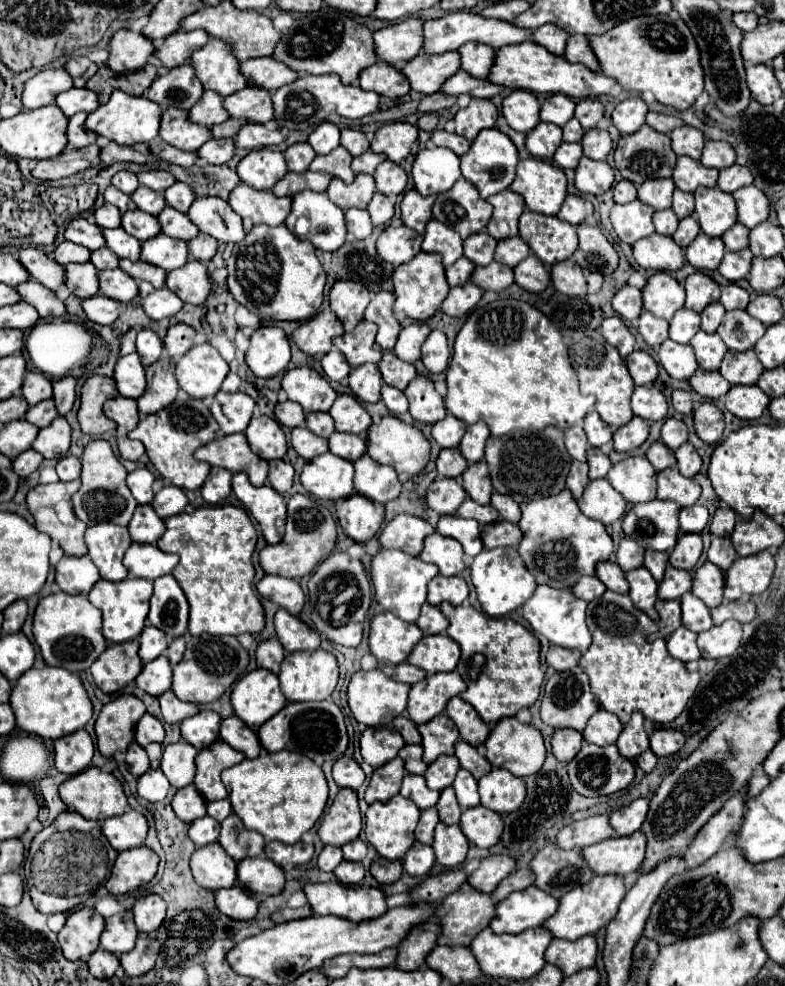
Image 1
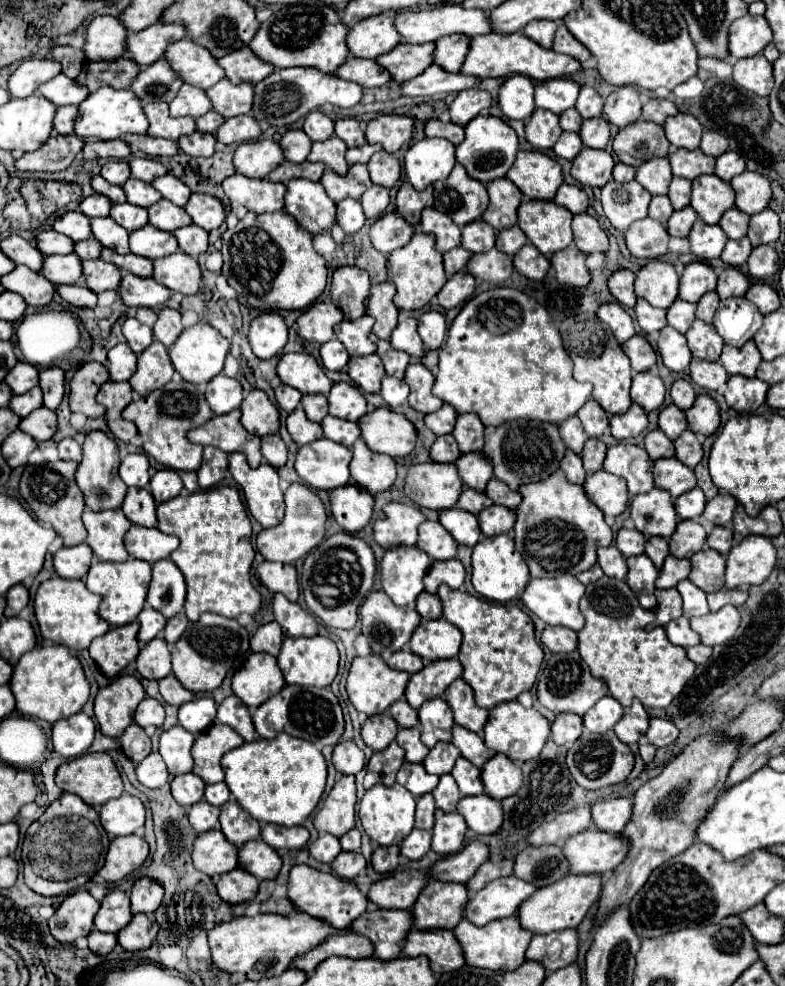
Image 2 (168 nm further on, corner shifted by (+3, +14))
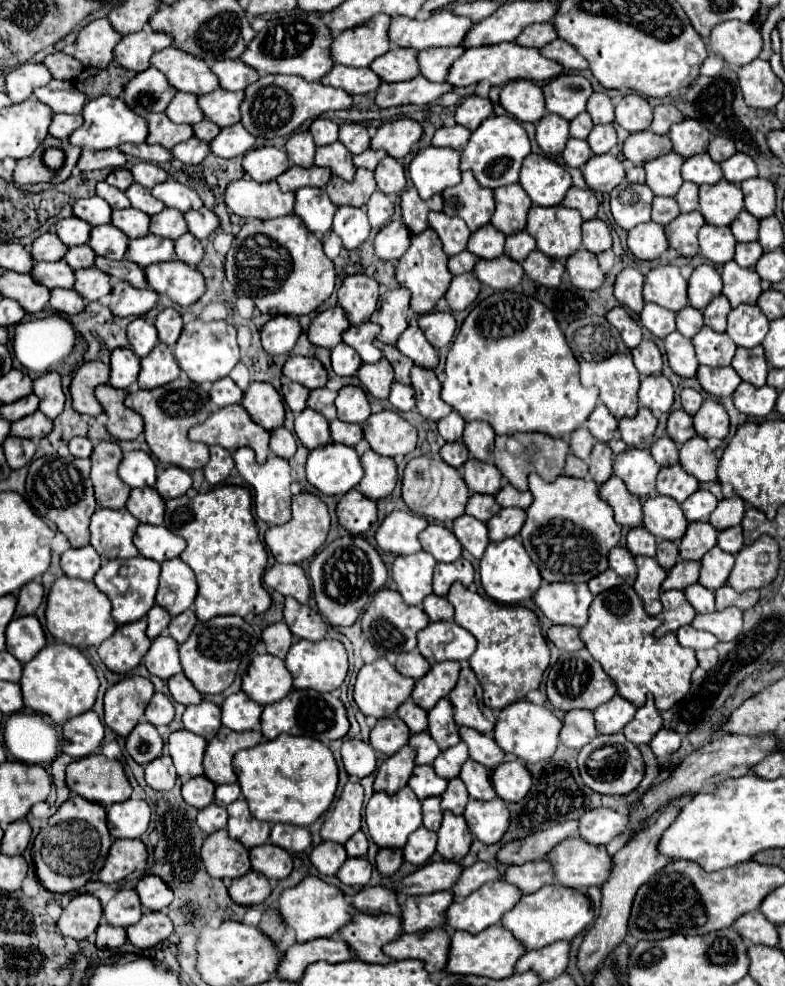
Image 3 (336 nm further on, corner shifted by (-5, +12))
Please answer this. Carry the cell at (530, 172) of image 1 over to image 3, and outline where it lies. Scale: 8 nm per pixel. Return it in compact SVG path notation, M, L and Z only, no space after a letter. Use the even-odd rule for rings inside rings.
M530 154L520 170L520 186L538 206L556 206L572 186L570 174L552 158Z

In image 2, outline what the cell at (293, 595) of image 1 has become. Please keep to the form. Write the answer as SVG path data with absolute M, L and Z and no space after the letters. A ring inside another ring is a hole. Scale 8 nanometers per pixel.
M262 562L254 574L270 592L280 592L292 602L298 600L300 588L294 566L282 562Z

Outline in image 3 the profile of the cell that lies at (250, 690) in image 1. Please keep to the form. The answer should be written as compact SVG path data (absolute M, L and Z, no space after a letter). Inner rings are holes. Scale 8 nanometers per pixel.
M262 654L252 660L248 672L242 676L242 690L254 702L266 706L278 702L292 690L292 674L284 660L272 654Z

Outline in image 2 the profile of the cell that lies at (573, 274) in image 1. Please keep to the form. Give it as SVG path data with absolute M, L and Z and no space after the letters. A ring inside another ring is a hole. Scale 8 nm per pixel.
M574 244L552 254L552 268L556 270L556 280L564 286L586 286L590 282L590 272L584 264L586 254Z

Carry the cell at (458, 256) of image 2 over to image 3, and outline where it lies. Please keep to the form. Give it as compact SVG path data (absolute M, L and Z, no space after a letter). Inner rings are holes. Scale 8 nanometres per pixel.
M464 250L464 252L460 252L460 254L456 254L456 256L450 258L450 262L448 262L450 274L458 276L458 274L464 274L464 272L472 272L478 260L480 260L478 256L474 256L468 250Z

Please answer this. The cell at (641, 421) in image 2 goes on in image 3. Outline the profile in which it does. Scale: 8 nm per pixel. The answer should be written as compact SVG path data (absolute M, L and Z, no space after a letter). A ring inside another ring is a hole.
M640 408L634 418L622 418L618 422L620 436L628 446L642 444L648 436L652 436L656 432L656 426L658 426L658 420L646 408Z

